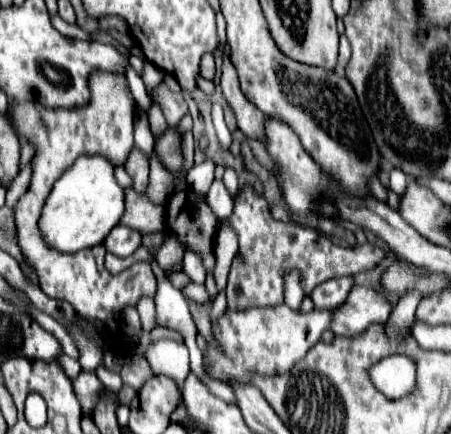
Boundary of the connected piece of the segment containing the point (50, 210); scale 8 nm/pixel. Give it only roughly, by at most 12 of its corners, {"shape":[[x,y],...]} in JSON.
{"shape":[[80,156],[38,218],[48,248],[102,244],[124,214],[114,164]]}

